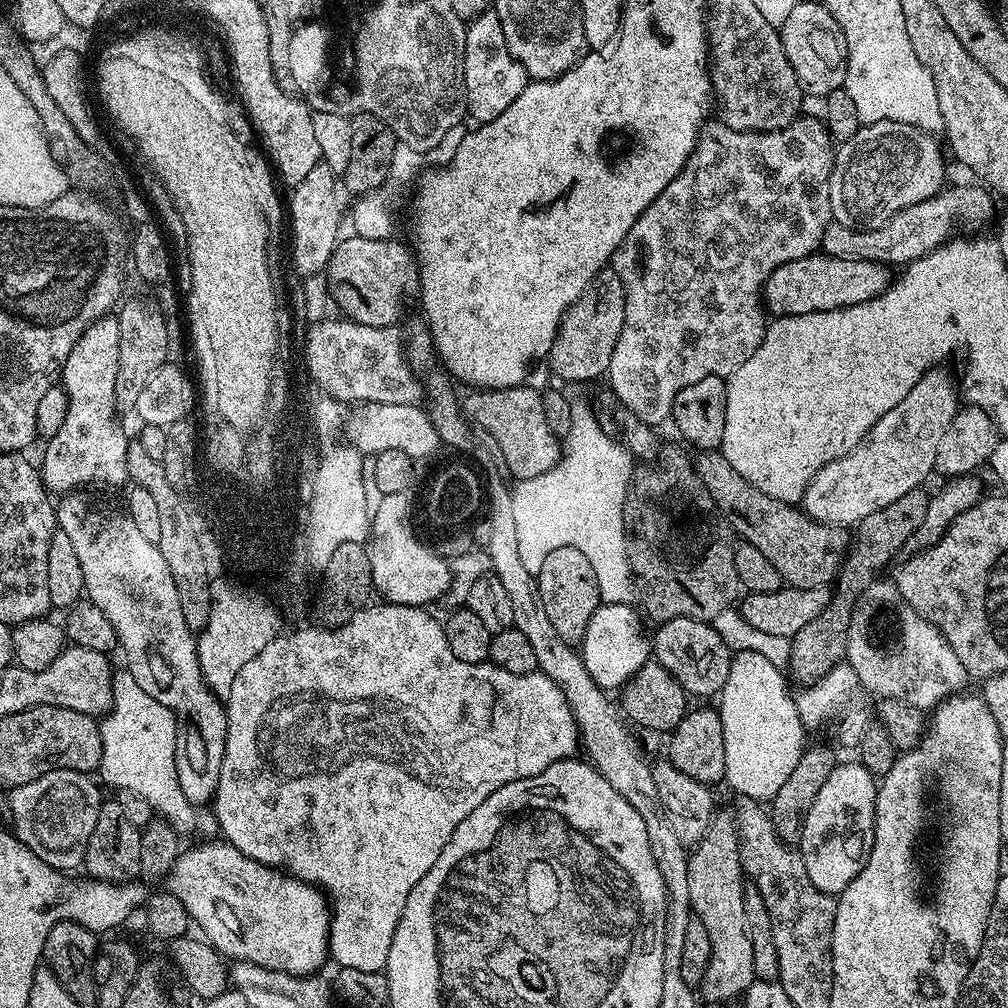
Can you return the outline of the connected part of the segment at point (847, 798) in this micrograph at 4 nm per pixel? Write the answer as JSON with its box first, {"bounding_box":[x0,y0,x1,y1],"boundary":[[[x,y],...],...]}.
{"bounding_box":[798,762,877,894],"boundary":[[[840,762],[830,778],[826,778],[822,790],[818,790],[818,798],[814,798],[798,837],[798,851],[802,862],[806,862],[806,874],[810,874],[810,882],[818,890],[838,894],[862,870],[876,815],[877,787],[874,776],[861,763]]]}

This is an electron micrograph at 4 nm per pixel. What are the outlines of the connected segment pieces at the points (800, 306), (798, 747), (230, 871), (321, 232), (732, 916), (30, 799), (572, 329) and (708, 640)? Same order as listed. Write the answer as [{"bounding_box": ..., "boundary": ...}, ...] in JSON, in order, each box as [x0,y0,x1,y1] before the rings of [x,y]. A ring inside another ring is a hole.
[{"bounding_box":[762,254,894,317],"boundary":[[[823,254],[794,258],[794,262],[778,266],[778,270],[766,278],[762,303],[773,317],[814,314],[858,306],[862,302],[870,302],[870,298],[878,298],[878,294],[888,289],[894,279],[893,273],[888,272],[891,272],[889,265],[874,260],[851,260]]]},{"bounding_box":[718,703,806,801],"boundary":[[[795,703],[724,704],[719,705],[718,711],[726,742],[726,784],[733,788],[736,796],[771,801],[794,766],[798,766],[798,758],[806,747],[806,729]]]},{"bounding_box":[166,838,332,976],"boundary":[[[223,838],[212,839],[216,840],[198,848],[185,847],[166,877],[167,891],[172,892],[174,898],[182,902],[182,906],[186,906],[189,921],[204,931],[201,932],[203,939],[232,962],[253,964],[291,976],[310,976],[317,973],[330,956],[328,931],[332,913],[327,895],[315,884],[304,884],[287,872],[267,868],[265,864],[254,862],[254,858],[246,858],[242,850]]]},{"bounding_box":[290,162,341,278],"boundary":[[[323,162],[316,164],[302,182],[298,182],[291,189],[290,201],[295,205],[296,216],[296,239],[294,256],[296,264],[299,265],[300,274],[307,278],[315,277],[318,274],[318,266],[328,267],[328,260],[332,256],[333,249],[336,248],[341,239],[340,232],[340,200],[336,197],[338,192],[337,173],[330,170]]]},{"bounding_box":[688,811,756,1004],"boundary":[[[717,811],[712,820],[703,829],[700,841],[691,849],[688,857],[688,893],[695,919],[710,934],[710,962],[706,966],[706,974],[702,974],[702,982],[698,989],[701,1001],[709,1000],[712,1004],[720,1004],[723,1000],[743,997],[744,991],[756,979],[754,974],[754,953],[750,947],[750,938],[746,934],[744,907],[742,898],[746,887],[744,867],[740,861],[740,843],[736,837],[736,821],[733,813]]]},{"bounding_box":[8,770,101,874],"boundary":[[[50,770],[50,774],[42,774],[42,778],[8,792],[14,835],[31,852],[38,854],[42,862],[65,874],[71,873],[71,868],[79,869],[83,865],[90,834],[94,834],[94,822],[98,822],[101,785],[92,779],[86,772]]]},{"bounding_box":[546,266,626,384],"boundary":[[[611,266],[604,268],[588,283],[586,290],[569,306],[566,314],[560,319],[554,342],[546,357],[546,365],[560,380],[569,380],[572,384],[584,384],[587,380],[596,380],[607,373],[610,358],[614,354],[614,346],[618,342],[618,334],[622,334],[622,322],[626,318],[626,290],[622,286],[622,278]]]},{"bounding_box":[650,618,733,697],"boundary":[[[674,618],[663,621],[650,640],[650,652],[660,664],[683,686],[689,697],[712,696],[723,693],[724,683],[730,674],[733,653],[712,628],[711,623],[694,618]]]}]

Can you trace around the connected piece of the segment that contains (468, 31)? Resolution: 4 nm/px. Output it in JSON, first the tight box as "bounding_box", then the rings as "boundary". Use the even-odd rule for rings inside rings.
{"bounding_box":[464,10,530,125],"boundary":[[[495,10],[482,12],[471,17],[467,21],[464,33],[466,34],[466,50],[464,51],[464,103],[466,112],[469,117],[473,116],[476,119],[477,125],[488,124],[494,118],[498,118],[498,114],[503,114],[510,107],[510,102],[514,102],[514,98],[518,98],[518,94],[522,94],[524,87],[530,83],[530,78],[524,67],[510,54],[510,50],[506,46],[506,34],[502,34],[500,19]]]}

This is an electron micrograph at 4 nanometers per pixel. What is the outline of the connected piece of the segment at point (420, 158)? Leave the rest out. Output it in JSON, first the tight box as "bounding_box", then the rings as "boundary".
{"bounding_box":[351,123,466,240],"boundary":[[[463,123],[454,126],[450,130],[450,134],[446,134],[446,138],[442,138],[439,146],[437,148],[431,148],[429,152],[419,152],[418,150],[413,150],[410,146],[397,143],[396,149],[394,150],[394,158],[390,162],[388,181],[382,187],[375,188],[373,192],[367,192],[365,196],[359,197],[355,201],[356,205],[352,208],[351,231],[362,238],[374,238],[375,240],[393,239],[395,232],[392,231],[396,228],[396,211],[400,208],[400,195],[403,194],[404,187],[413,179],[412,184],[429,166],[448,164],[450,158],[454,158],[458,146],[462,146],[462,138],[464,137],[465,131],[466,128]]]}

